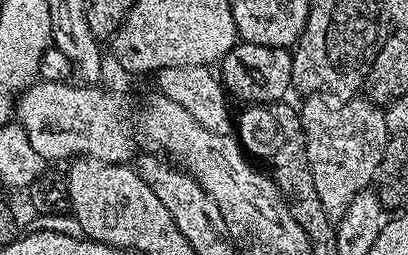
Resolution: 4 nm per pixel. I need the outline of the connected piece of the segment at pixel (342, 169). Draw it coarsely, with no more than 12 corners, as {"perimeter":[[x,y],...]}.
{"perimeter":[[308,96],[298,113],[314,188],[339,220],[390,137],[367,96]]}

